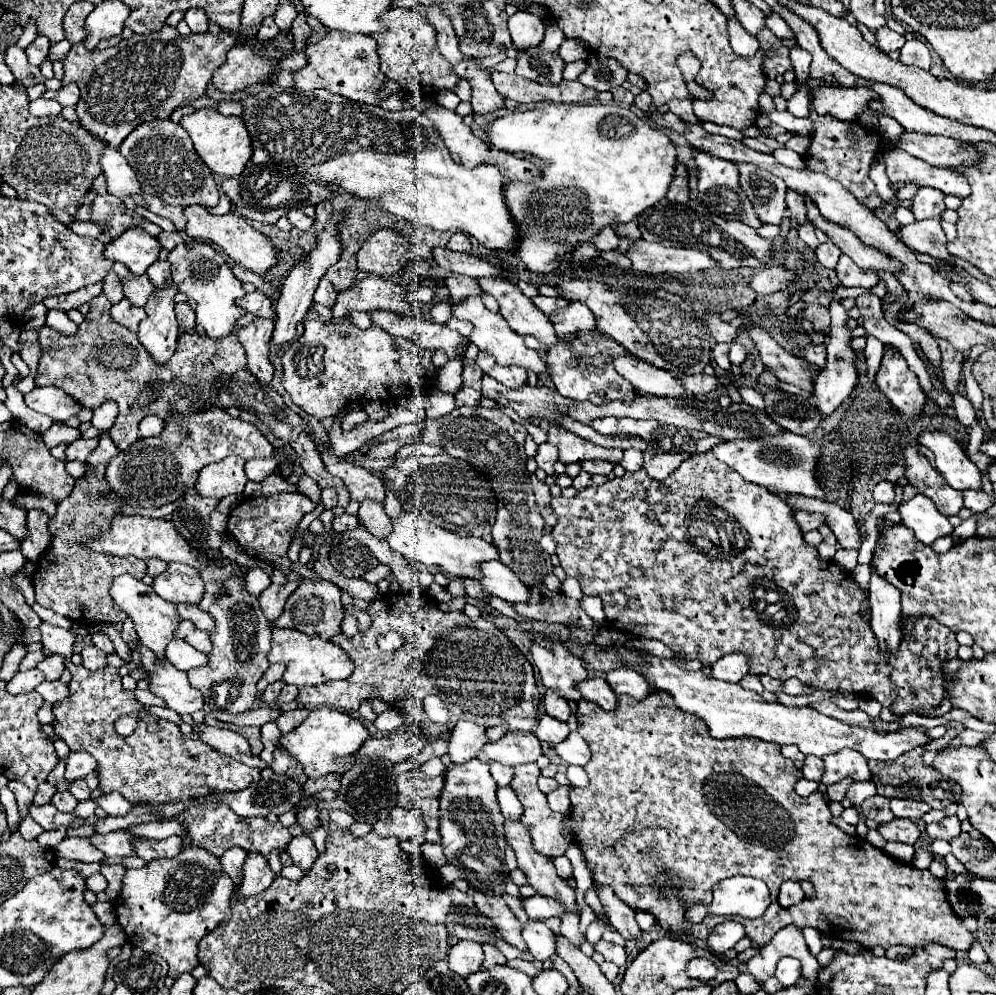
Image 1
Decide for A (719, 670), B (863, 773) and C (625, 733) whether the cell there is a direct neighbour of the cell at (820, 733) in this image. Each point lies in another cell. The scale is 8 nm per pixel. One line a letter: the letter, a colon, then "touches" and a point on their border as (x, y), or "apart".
A: touches (725, 680)
B: touches (848, 749)
C: touches (707, 724)

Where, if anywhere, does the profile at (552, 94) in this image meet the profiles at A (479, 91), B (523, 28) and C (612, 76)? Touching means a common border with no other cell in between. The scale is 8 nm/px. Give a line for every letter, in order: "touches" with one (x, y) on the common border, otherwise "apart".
A: touches (495, 85)
B: apart
C: touches (586, 86)

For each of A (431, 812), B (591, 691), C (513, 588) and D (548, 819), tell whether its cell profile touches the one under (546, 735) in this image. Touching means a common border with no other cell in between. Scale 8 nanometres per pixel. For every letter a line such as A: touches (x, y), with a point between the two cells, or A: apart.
A: apart
B: apart
C: apart
D: apart

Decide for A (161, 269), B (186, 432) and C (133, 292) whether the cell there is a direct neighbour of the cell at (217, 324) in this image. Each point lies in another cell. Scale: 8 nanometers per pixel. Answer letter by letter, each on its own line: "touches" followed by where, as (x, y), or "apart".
A: touches (170, 269)
B: apart
C: apart

